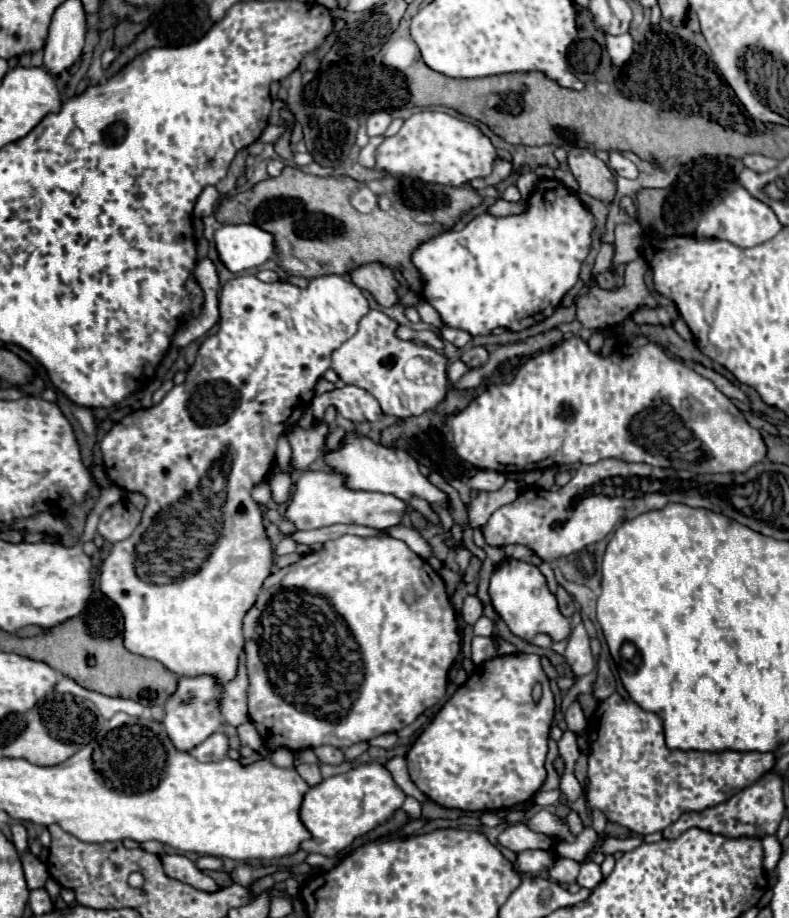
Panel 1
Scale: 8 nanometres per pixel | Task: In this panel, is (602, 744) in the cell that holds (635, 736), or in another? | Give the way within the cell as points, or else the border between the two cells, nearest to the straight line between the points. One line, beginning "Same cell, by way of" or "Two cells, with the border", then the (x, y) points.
Same cell, by way of (622, 733), (612, 726)

